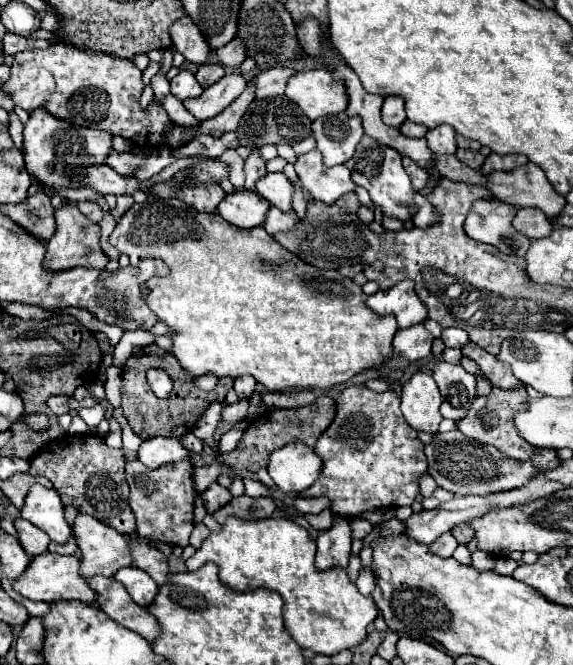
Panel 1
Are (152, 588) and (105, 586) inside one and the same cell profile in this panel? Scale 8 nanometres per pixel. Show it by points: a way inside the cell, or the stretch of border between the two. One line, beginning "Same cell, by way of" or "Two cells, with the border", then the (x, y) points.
Two cells, with the border (114, 577), (114, 579), (117, 579), (125, 587), (125, 590), (130, 594), (130, 597), (134, 599), (134, 601), (138, 603), (138, 605), (147, 606)

